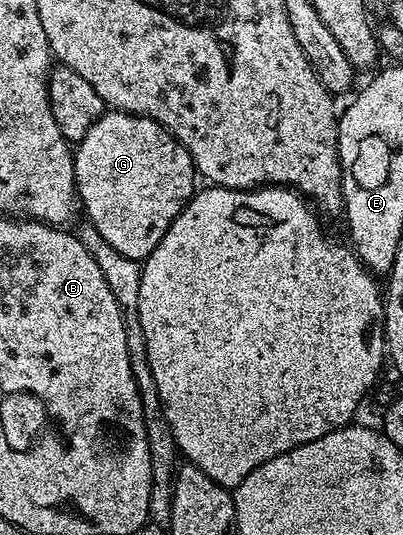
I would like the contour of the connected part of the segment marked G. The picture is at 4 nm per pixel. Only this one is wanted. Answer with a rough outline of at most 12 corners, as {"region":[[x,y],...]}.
{"region":[[138,113],[76,142],[77,200],[127,259],[195,192],[187,147]]}

